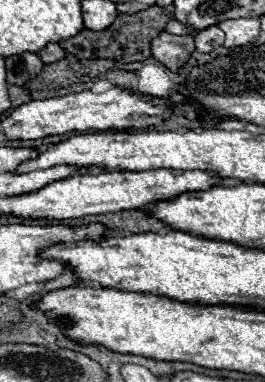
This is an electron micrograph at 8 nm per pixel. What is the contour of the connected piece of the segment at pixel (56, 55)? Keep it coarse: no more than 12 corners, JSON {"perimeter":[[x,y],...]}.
{"perimeter":[[47,44],[39,52],[45,64],[65,58],[59,44]]}

